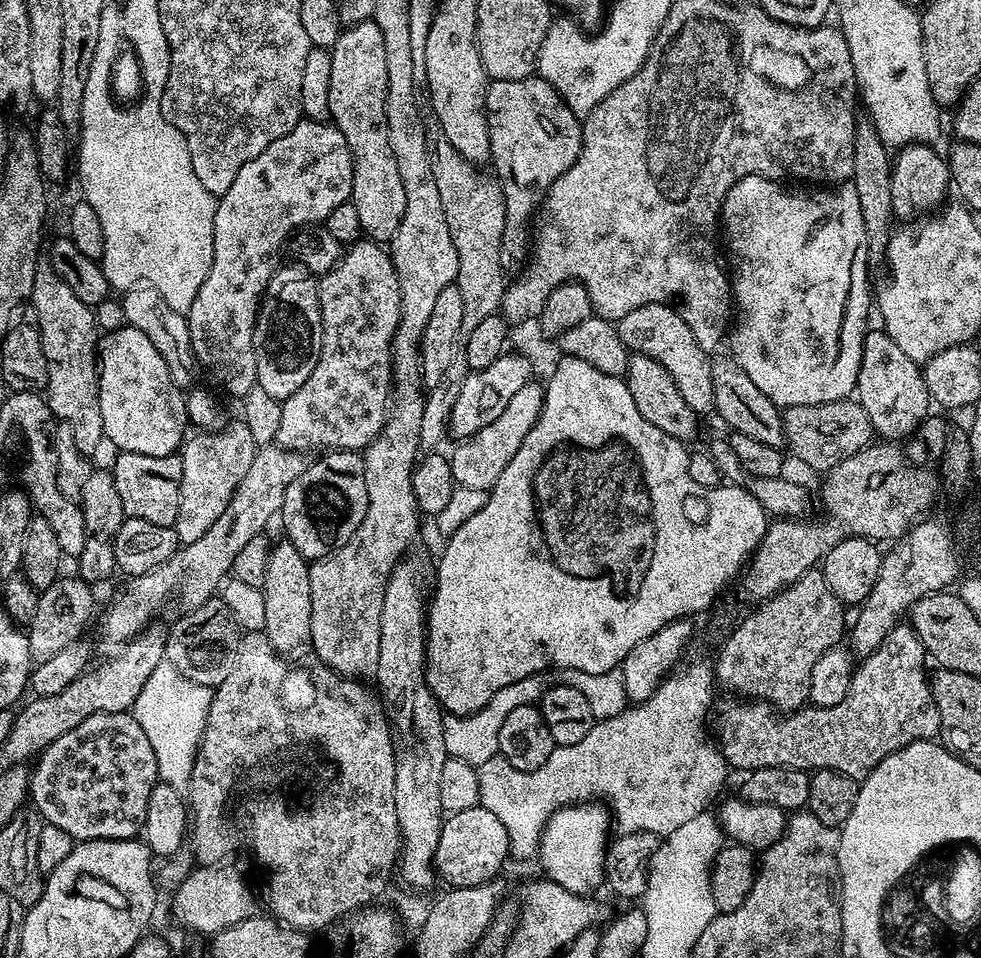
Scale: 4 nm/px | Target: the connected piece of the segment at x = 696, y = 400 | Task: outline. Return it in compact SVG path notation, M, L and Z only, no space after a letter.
M647 304L638 306L638 310L630 310L626 318L615 321L618 338L629 350L646 358L654 358L666 370L670 370L670 378L682 390L682 398L686 398L686 406L690 406L697 414L711 413L716 407L714 402L714 386L712 385L712 366L709 357L694 342L694 334L690 334L690 326L682 322L675 308L669 304Z

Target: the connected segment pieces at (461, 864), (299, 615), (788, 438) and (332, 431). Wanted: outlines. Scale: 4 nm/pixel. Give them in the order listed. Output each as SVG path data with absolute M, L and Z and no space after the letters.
M482 807L453 812L445 819L434 861L434 872L437 877L445 880L445 885L454 888L478 886L488 880L497 879L501 875L500 867L504 859L509 859L508 835L506 826L498 822L495 814Z
M286 538L273 543L269 550L263 592L266 618L263 631L281 654L289 654L312 639L310 634L310 570L309 561Z
M855 399L835 400L825 404L803 404L783 409L784 442L808 468L819 474L841 464L846 458L858 454L873 443L872 423L866 410Z
M361 238L341 255L340 261L327 274L319 277L318 286L323 330L318 364L304 385L294 394L290 394L282 402L282 419L278 422L278 434L276 435L275 443L279 447L290 450L291 452L302 452L305 454L311 453L311 448L324 448L320 450L363 450L368 447L371 441L379 436L381 430L384 428L384 424L388 419L390 399L394 388L391 343L401 315L401 292L397 270L393 266L391 255L381 245L375 244L373 240Z

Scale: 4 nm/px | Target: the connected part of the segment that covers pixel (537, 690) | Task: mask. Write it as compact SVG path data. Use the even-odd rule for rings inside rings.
M539 675L518 678L518 682L510 682L510 686L502 686L478 710L469 716L445 715L444 718L444 741L449 757L454 760L461 760L473 766L479 766L482 762L490 762L490 758L498 755L498 733L502 731L502 722L506 722L510 710L518 710L518 706L536 704L546 691L546 684L543 684Z

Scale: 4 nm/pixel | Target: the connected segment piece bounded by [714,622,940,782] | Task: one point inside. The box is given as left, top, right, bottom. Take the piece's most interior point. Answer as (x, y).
(889, 706)

